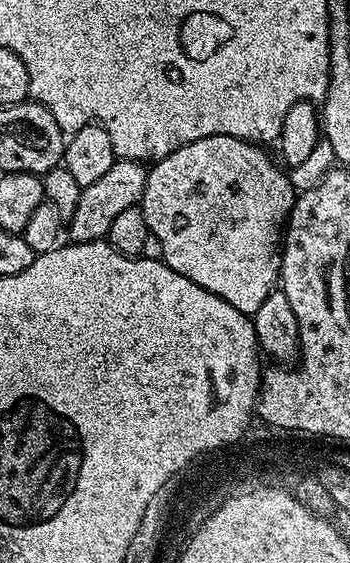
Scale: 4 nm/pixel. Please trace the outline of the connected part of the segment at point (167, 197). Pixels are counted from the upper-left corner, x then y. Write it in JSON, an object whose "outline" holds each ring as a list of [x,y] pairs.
{"outline":[[[213,135],[205,139],[197,139],[169,155],[158,158],[148,168],[147,182],[145,183],[145,191],[143,192],[143,200],[141,202],[145,223],[149,227],[149,231],[161,243],[161,248],[164,252],[162,261],[169,267],[173,267],[173,271],[177,271],[177,275],[185,275],[185,279],[193,279],[193,283],[197,283],[197,287],[201,287],[205,291],[213,291],[213,295],[225,299],[225,303],[237,307],[237,311],[248,315],[254,315],[257,307],[261,307],[261,303],[268,299],[270,293],[275,291],[280,284],[281,270],[283,268],[285,226],[287,218],[291,216],[291,208],[295,205],[295,198],[297,196],[297,189],[291,186],[290,179],[282,173],[284,170],[277,164],[276,158],[274,156],[271,158],[263,149],[266,148],[249,141],[242,141],[239,137],[230,137],[229,135]]]}

